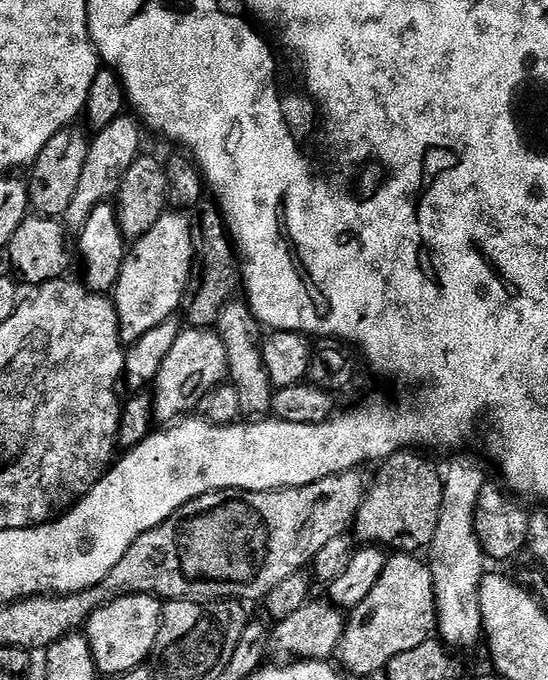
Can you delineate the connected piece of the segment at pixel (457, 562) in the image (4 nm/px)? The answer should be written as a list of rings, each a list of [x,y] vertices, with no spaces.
[[[456,460],[443,473],[442,510],[438,530],[426,550],[426,563],[434,578],[436,632],[449,649],[472,648],[481,643],[484,623],[480,609],[480,584],[486,575],[484,548],[476,533],[476,507],[486,482],[484,472],[472,460]]]

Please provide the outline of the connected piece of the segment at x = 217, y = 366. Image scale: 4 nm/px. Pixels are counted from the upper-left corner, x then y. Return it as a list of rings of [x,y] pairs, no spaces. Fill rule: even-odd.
[[[185,327],[178,334],[178,342],[174,342],[170,355],[166,357],[166,362],[162,362],[162,370],[158,370],[155,384],[151,385],[150,395],[152,397],[153,417],[159,423],[161,420],[161,425],[164,426],[171,426],[191,417],[199,409],[202,398],[206,398],[206,394],[210,394],[210,390],[214,390],[225,383],[227,374],[226,346],[222,346],[220,333],[215,330]]]

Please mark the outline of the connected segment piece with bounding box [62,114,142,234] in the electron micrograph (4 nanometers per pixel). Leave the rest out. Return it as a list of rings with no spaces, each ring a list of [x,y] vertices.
[[[125,114],[114,118],[114,122],[106,126],[106,130],[91,137],[86,166],[82,166],[82,179],[78,181],[78,191],[74,194],[74,202],[70,202],[70,210],[66,210],[62,217],[63,223],[73,233],[80,233],[82,226],[86,226],[90,219],[90,214],[94,214],[98,206],[109,203],[115,197],[126,170],[130,170],[130,166],[134,166],[134,162],[142,154],[140,132],[142,133],[142,125],[139,119],[135,115]]]

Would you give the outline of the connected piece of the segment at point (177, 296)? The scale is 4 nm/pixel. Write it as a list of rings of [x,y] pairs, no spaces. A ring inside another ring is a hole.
[[[165,211],[154,222],[150,234],[135,241],[127,249],[124,265],[114,289],[114,303],[120,323],[120,338],[125,345],[138,342],[144,334],[162,326],[162,322],[173,319],[181,311],[184,303],[184,291],[192,277],[192,261],[196,251],[192,245],[194,224],[187,215],[177,211]]]

